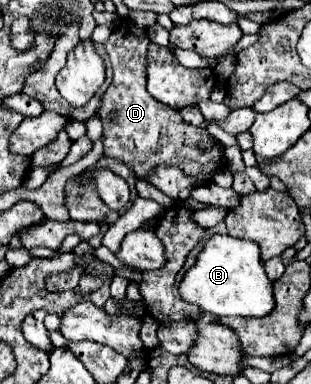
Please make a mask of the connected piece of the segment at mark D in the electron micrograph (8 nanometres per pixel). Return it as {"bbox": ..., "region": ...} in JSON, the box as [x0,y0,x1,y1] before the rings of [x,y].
{"bbox":[97,28,227,182],"region":[[[113,28],[105,50],[113,64],[113,84],[101,96],[97,114],[103,124],[105,156],[123,160],[139,178],[153,170],[153,166],[179,166],[185,174],[195,176],[199,182],[209,180],[217,170],[227,168],[223,146],[217,144],[211,152],[199,152],[199,142],[207,142],[211,136],[199,126],[187,124],[177,110],[159,104],[145,88],[147,78],[147,46],[149,38],[141,28]]]}

